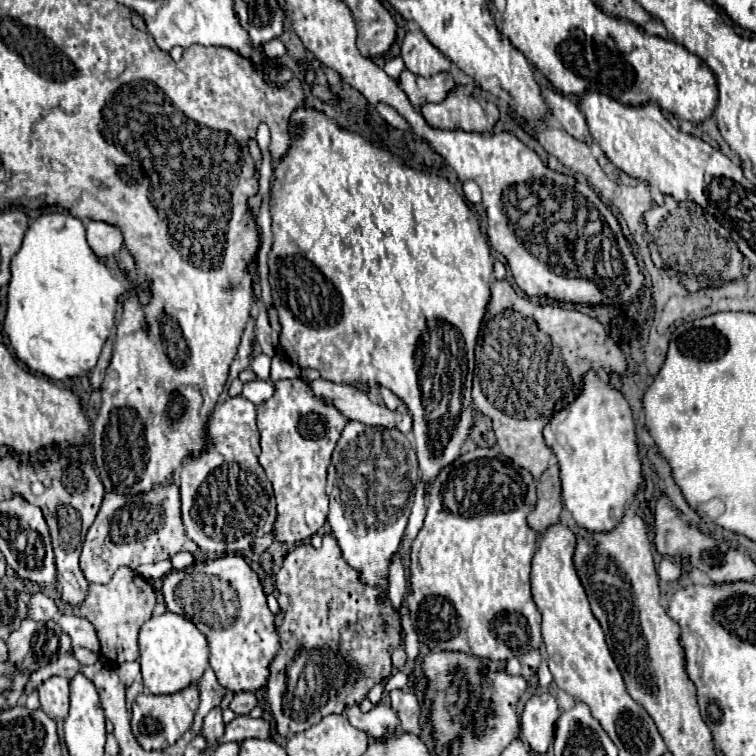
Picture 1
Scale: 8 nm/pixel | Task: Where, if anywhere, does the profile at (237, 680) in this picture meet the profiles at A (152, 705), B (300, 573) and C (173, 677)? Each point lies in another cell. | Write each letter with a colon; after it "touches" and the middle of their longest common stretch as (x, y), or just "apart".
A: apart
B: touches (273, 656)
C: touches (197, 629)

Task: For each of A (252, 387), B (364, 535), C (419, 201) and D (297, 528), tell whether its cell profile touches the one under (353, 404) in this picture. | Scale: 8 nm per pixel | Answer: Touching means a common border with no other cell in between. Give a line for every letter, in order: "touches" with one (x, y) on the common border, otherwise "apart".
A: apart
B: touches (380, 426)
C: touches (336, 381)
D: touches (327, 402)

